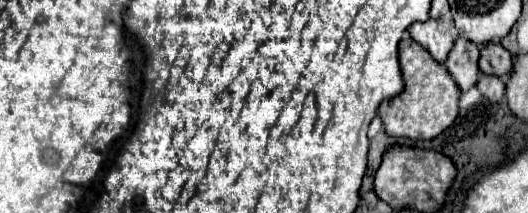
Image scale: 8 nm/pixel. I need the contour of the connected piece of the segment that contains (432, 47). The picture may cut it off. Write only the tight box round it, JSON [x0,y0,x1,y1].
[410,20,456,64]

